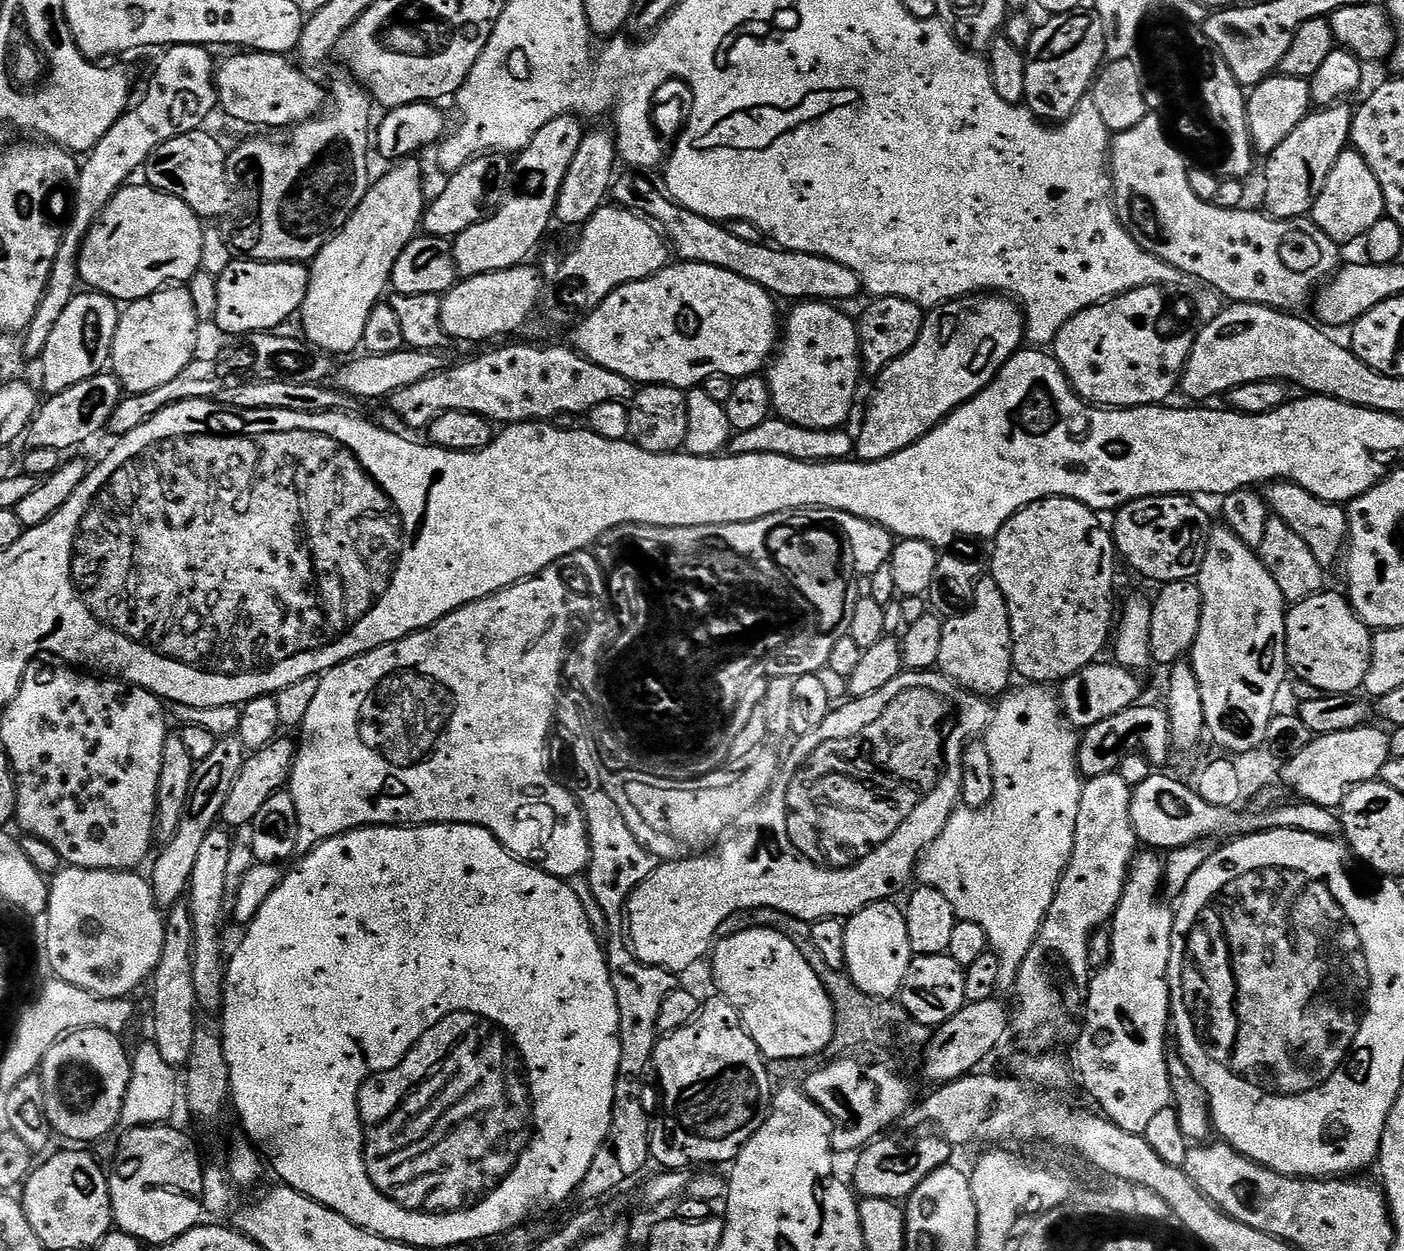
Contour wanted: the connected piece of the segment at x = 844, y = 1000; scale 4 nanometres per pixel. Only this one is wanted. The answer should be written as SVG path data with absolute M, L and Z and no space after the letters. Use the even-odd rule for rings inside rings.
M753 908L750 912L739 912L734 918L735 923L741 929L746 928L769 928L794 942L798 946L798 954L810 962L814 974L822 982L826 994L832 1003L834 1010L834 1022L836 1029L832 1035L832 1041L828 1044L827 1055L832 1058L839 1057L841 1054L852 1054L855 1048L892 1048L897 1044L900 1048L908 1048L911 1044L919 1042L926 1036L924 1025L910 1018L908 1011L895 999L874 998L867 996L848 976L847 971L826 966L826 958L818 954L818 946L814 946L812 941L812 924L806 920L799 920L790 914L782 914L778 910L769 908Z

